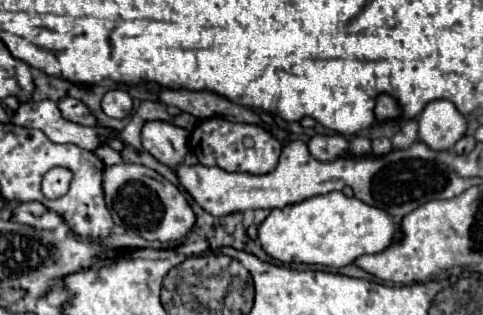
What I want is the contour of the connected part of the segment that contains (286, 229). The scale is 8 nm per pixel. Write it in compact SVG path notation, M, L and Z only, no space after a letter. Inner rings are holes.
M341 191L305 199L297 205L273 209L259 225L257 239L267 255L281 263L307 263L343 267L353 259L383 251L393 239L397 239L397 225L391 217L355 197L345 197Z

